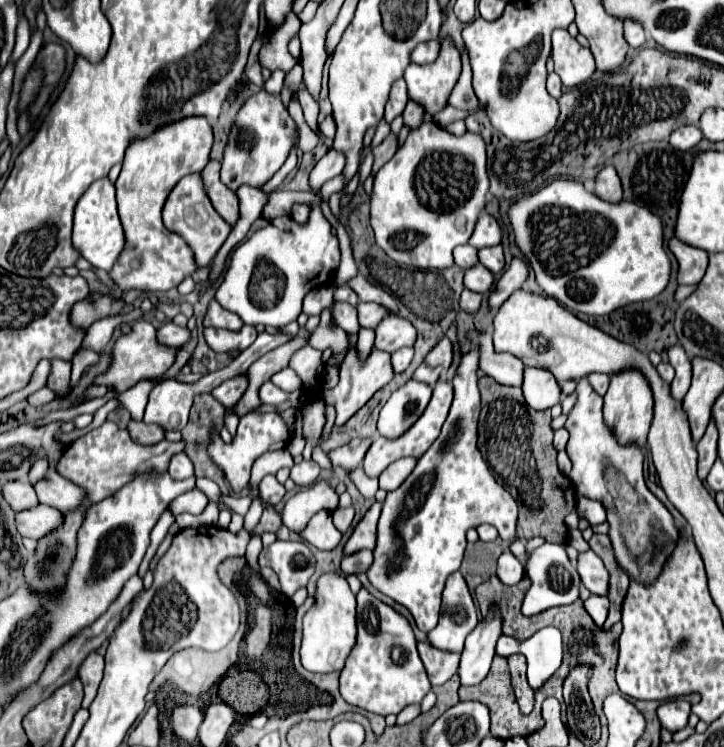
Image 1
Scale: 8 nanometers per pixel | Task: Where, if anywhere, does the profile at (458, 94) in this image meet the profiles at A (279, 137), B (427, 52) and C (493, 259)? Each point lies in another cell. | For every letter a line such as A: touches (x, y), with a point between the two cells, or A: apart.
A: apart
B: apart
C: apart

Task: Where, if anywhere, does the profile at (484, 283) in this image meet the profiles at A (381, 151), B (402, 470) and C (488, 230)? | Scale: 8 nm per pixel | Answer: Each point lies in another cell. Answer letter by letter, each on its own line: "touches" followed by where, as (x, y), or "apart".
A: apart
B: apart
C: apart

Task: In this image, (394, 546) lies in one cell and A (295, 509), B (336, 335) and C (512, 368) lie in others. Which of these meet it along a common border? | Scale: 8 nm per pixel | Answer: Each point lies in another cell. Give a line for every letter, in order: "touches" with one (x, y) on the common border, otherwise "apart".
A: apart
B: apart
C: touches (477, 355)

